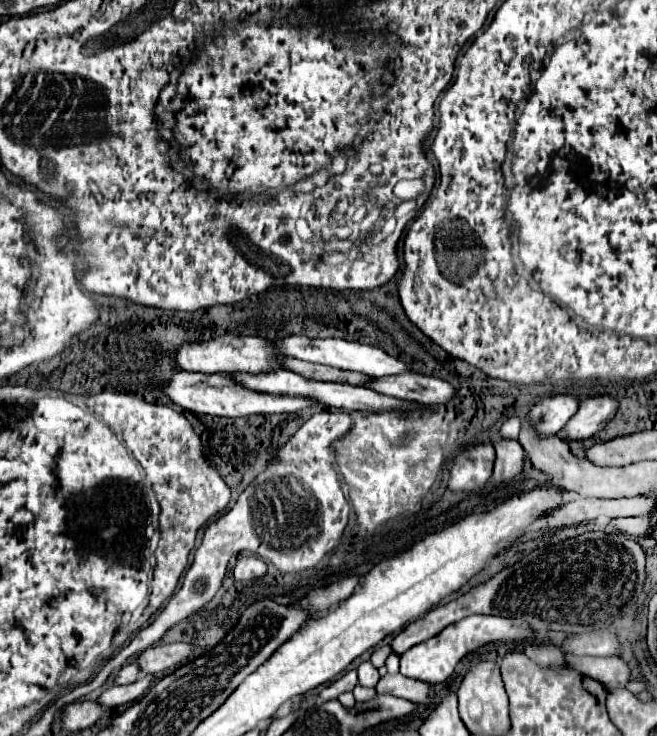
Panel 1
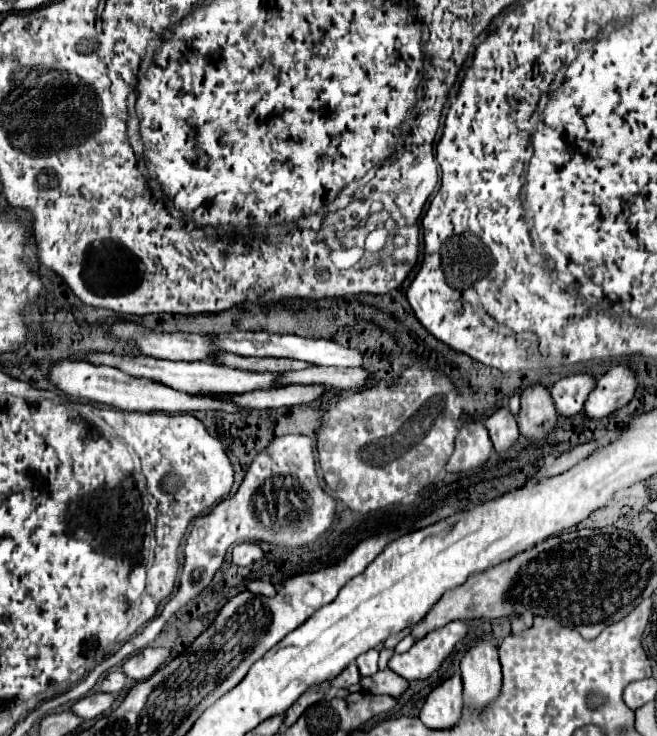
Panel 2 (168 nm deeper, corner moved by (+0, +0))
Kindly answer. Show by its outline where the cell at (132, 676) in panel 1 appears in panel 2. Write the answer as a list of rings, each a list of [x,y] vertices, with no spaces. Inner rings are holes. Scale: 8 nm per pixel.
[[[111,670],[111,672],[103,678],[99,690],[109,692],[109,694],[119,694],[125,686],[127,686],[127,676],[125,676],[121,670]]]

